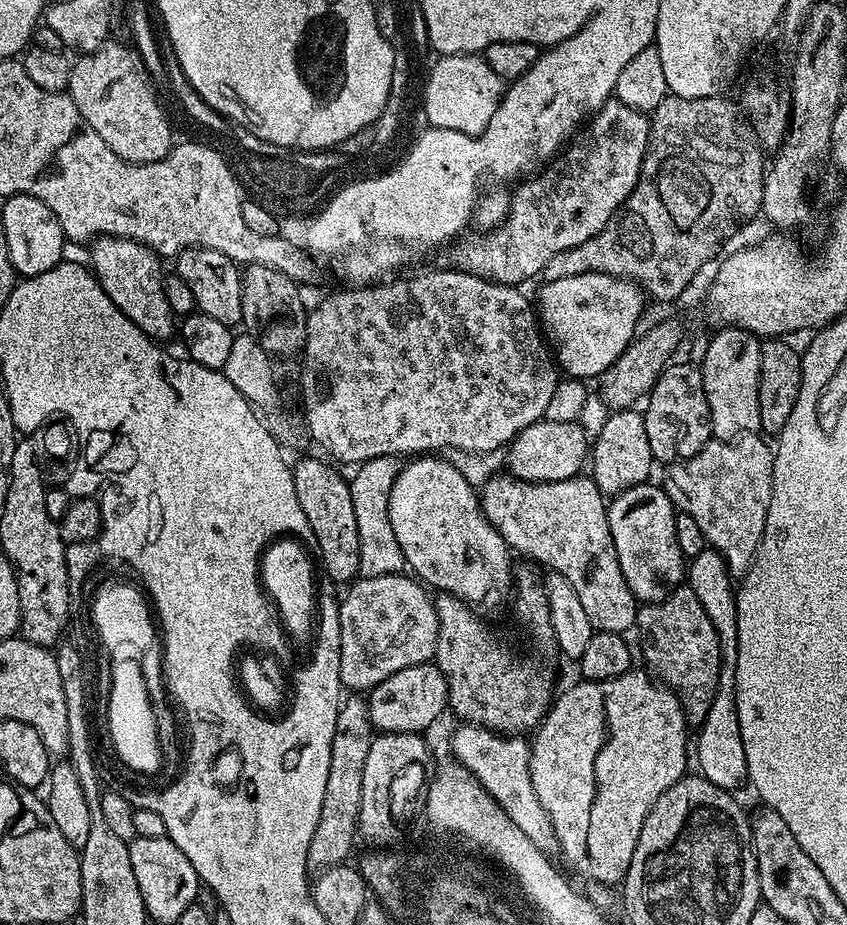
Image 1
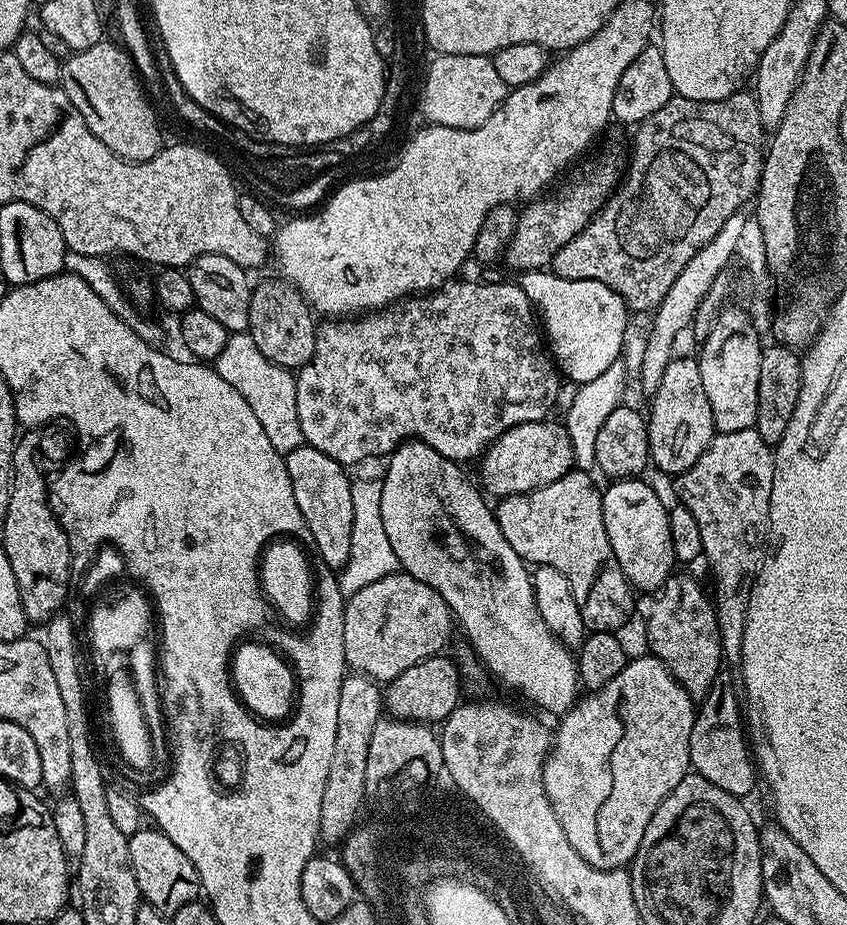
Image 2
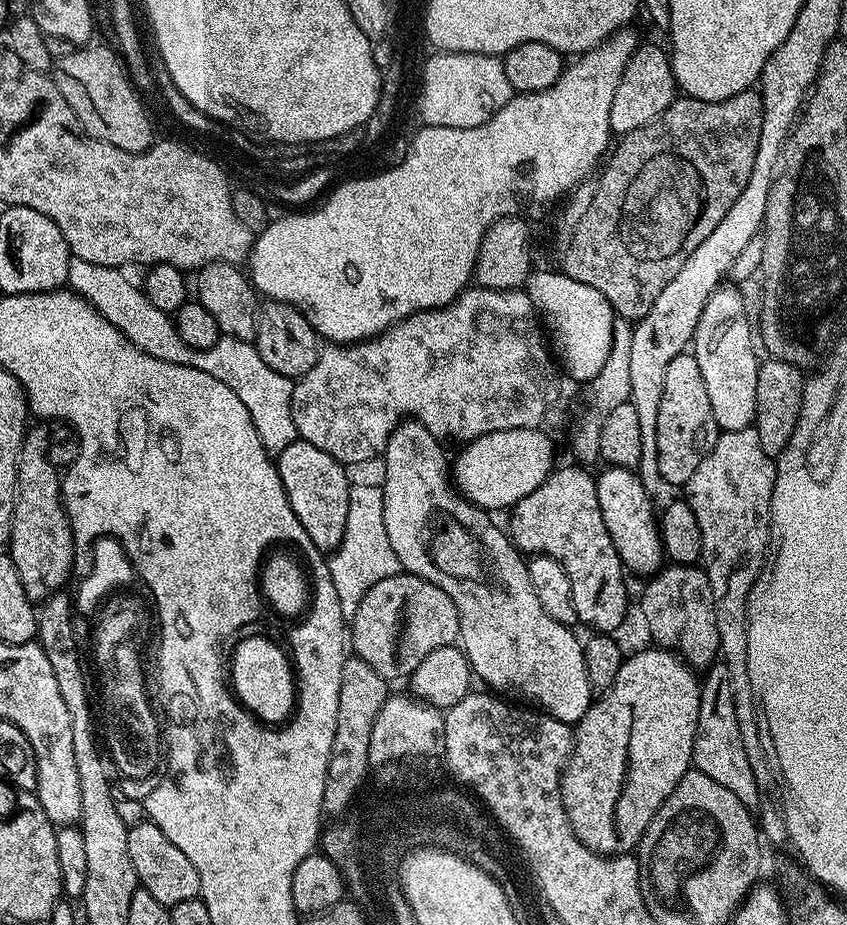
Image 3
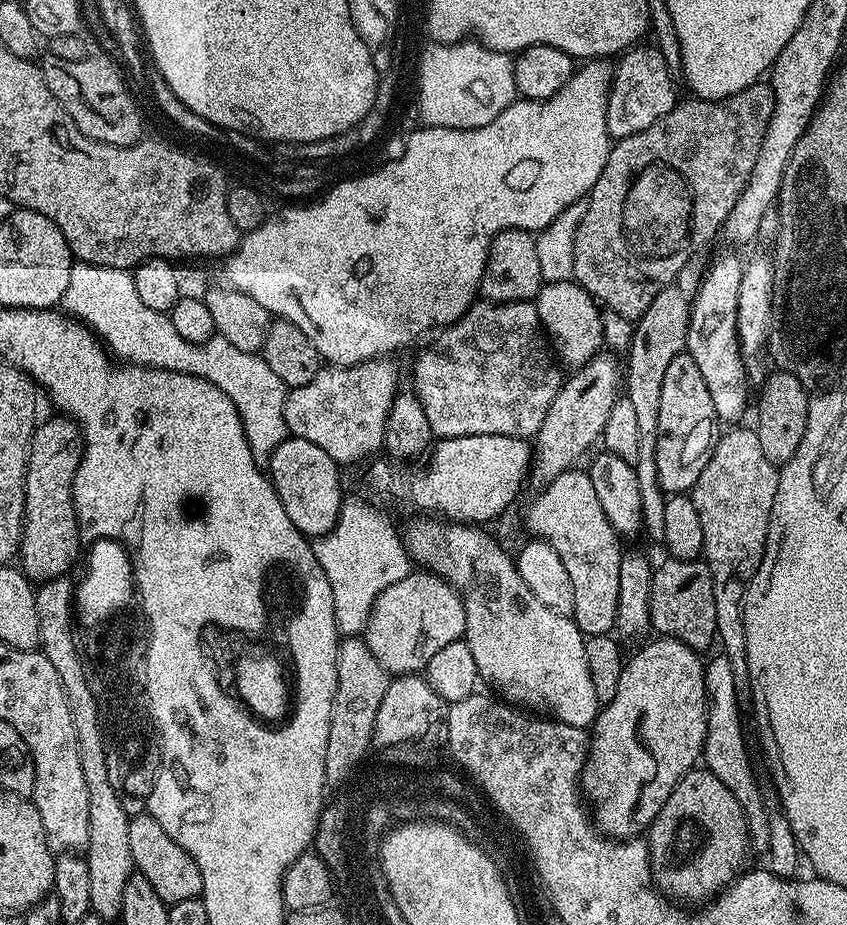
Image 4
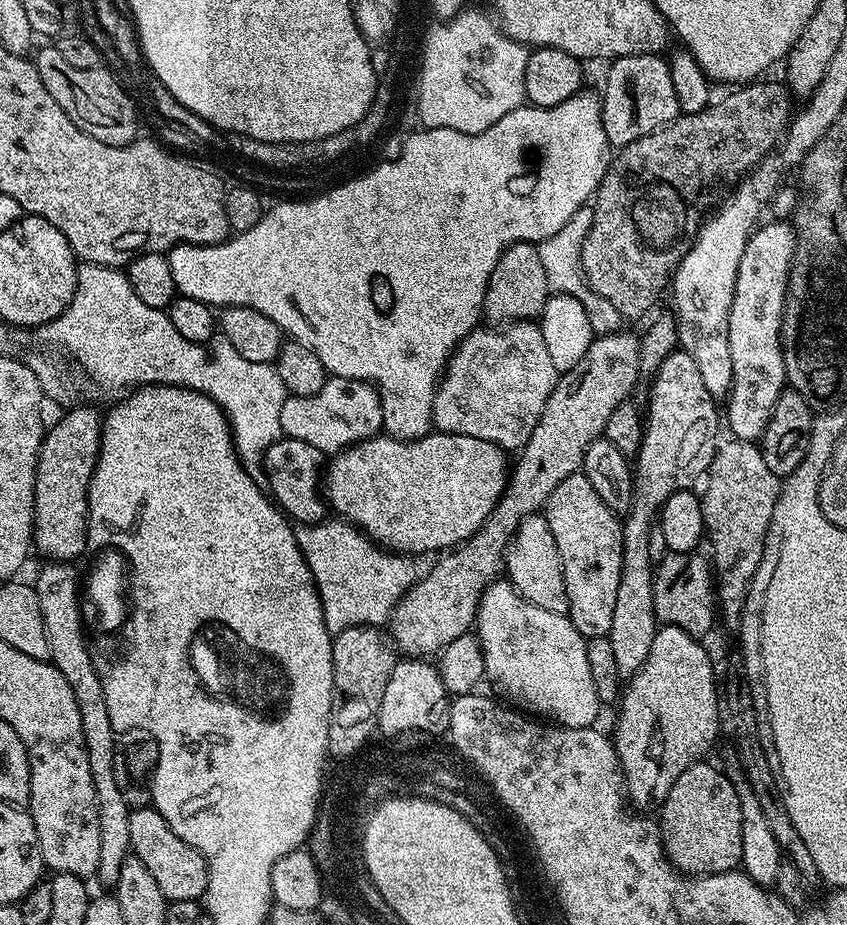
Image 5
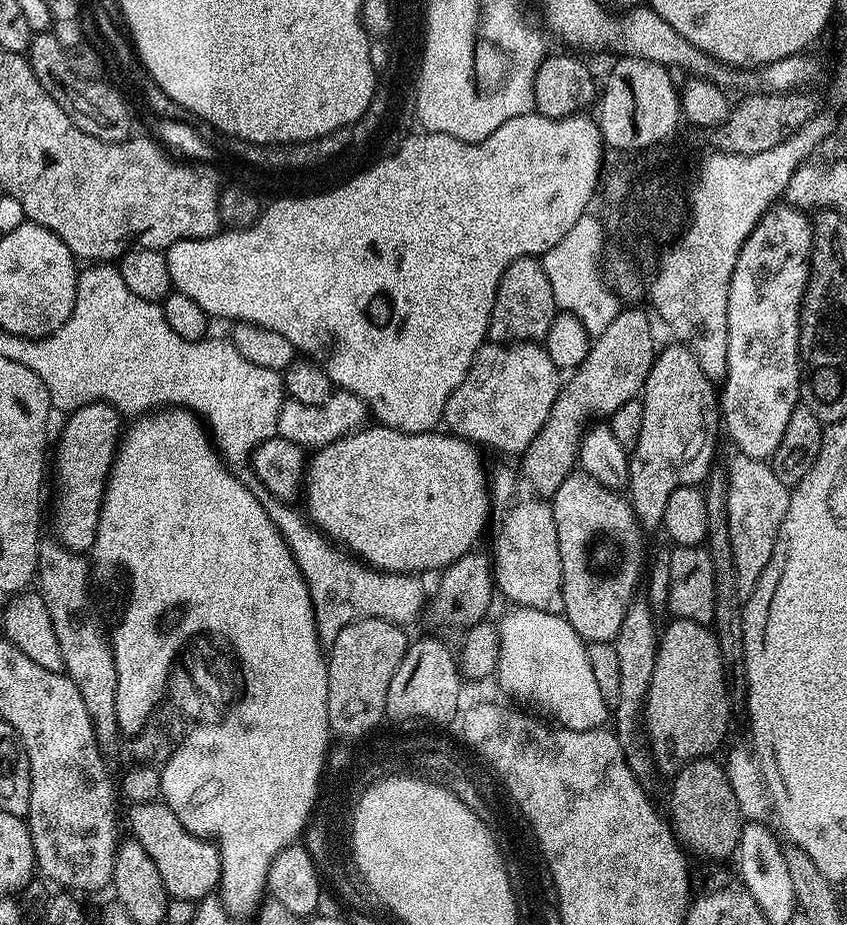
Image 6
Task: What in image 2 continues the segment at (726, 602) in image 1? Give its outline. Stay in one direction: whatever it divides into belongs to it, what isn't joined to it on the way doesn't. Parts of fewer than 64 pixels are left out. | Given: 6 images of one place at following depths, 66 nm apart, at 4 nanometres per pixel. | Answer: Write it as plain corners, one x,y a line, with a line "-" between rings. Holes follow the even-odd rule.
728,670
719,672
716,685
704,695
702,703
697,707
694,730
690,730
690,768
695,775
726,790
726,794
748,798
756,788
758,768
746,735
746,716
742,711
738,680
733,676

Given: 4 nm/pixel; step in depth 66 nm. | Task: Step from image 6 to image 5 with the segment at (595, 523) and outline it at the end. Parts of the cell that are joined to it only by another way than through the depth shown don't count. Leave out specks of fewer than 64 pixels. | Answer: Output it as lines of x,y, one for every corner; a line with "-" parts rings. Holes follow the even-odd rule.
583,471
575,472
570,478
566,478
566,482
562,482
562,486
558,486
558,490
554,490
554,494
550,494
546,505
546,515
548,517
548,525
550,526
550,534
554,534
554,542
558,546
558,554
560,561
564,567
564,581
566,582
566,598
568,599
567,617
571,620
572,625
579,630
585,638
594,636
607,636
610,630
610,621
614,619
614,602
618,599
618,580
622,578
622,542
624,541
624,530
622,520
617,513
610,510
610,506
606,506
606,502
602,502
602,498
598,498
598,494
594,494
594,486
590,486
590,482
585,478

